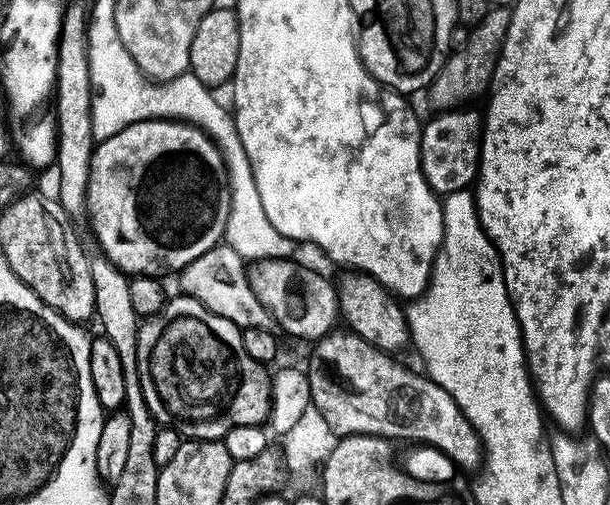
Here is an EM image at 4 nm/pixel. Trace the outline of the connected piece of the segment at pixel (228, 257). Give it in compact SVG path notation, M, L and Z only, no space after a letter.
M224 243L211 247L207 255L199 255L199 259L192 261L185 269L180 270L180 292L187 297L199 299L207 311L215 315L223 315L223 319L231 319L239 328L263 327L270 328L271 318L263 303L251 291L247 276L247 267L239 254Z

